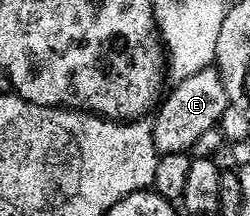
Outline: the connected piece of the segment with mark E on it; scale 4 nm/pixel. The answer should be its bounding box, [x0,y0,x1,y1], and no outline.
[152,65,228,155]

